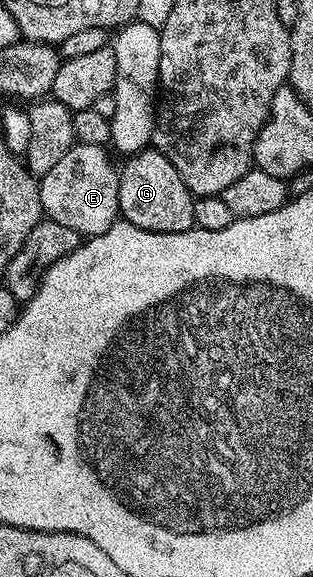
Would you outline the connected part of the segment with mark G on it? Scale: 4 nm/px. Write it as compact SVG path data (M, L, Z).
M139 150L126 159L119 170L119 213L122 221L154 234L180 234L195 226L195 198L181 180L181 172L169 164L160 150Z

